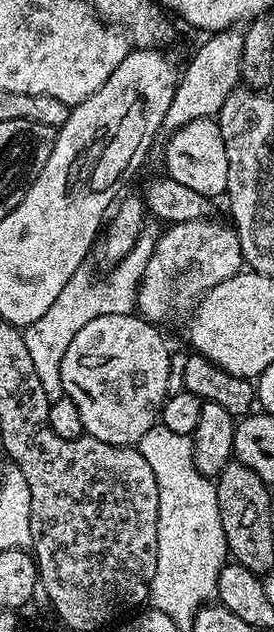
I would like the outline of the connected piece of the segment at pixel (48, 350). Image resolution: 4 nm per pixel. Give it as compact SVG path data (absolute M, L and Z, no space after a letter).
M150 230L143 231L136 246L132 246L132 250L128 250L123 260L113 265L109 269L110 273L99 280L89 276L86 270L72 274L68 286L60 290L56 302L48 306L44 318L32 322L24 330L28 354L32 354L36 374L40 374L40 382L44 382L44 390L50 395L51 400L58 400L64 394L60 382L60 362L64 358L64 350L68 350L72 338L76 338L79 330L88 326L92 318L100 318L104 314L131 314L135 311L138 287L144 278L144 266L148 266L148 258L152 258L155 241L155 233L150 233Z

